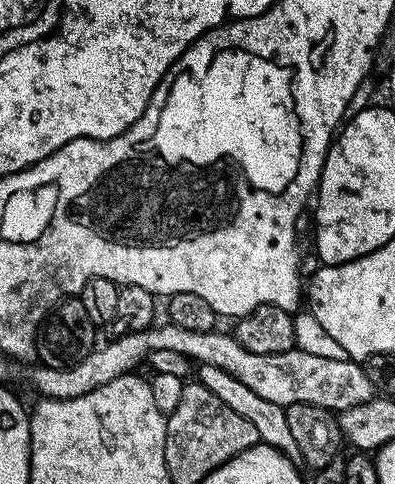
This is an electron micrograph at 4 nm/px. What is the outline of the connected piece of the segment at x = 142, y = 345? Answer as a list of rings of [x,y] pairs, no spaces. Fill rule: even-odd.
[[[155,324],[148,330],[119,334],[107,346],[99,345],[91,354],[84,356],[76,364],[68,368],[52,368],[34,364],[30,370],[30,382],[42,393],[43,399],[72,399],[84,396],[88,392],[96,392],[96,388],[104,388],[112,380],[137,371],[138,365],[145,363],[150,353],[157,349],[182,353],[186,358],[198,364],[221,368],[228,376],[236,376],[240,384],[245,384],[261,396],[263,400],[272,400],[272,404],[288,407],[292,404],[316,404],[325,410],[341,412],[348,408],[356,408],[356,404],[364,404],[375,397],[376,391],[372,381],[368,380],[363,367],[357,361],[328,360],[323,356],[314,356],[300,349],[292,349],[279,354],[261,354],[248,352],[244,344],[234,339],[233,333],[221,334],[215,328],[208,332],[188,332],[188,328]]]

